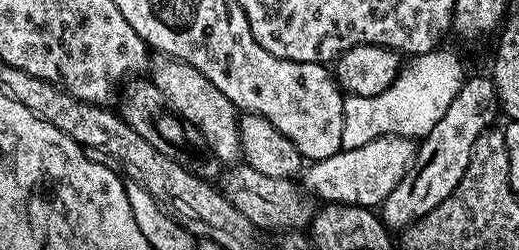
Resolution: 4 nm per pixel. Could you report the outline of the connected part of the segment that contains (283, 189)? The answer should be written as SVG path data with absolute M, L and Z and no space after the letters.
M245 164L235 165L227 170L230 171L220 181L222 193L237 210L248 216L248 220L252 220L259 231L302 232L309 227L316 213L315 199L305 189L297 185L294 187L295 183L291 179L264 176L261 172L256 172L256 168Z

